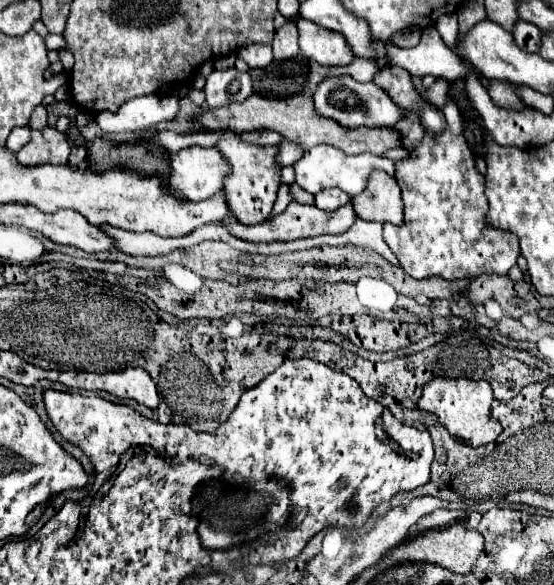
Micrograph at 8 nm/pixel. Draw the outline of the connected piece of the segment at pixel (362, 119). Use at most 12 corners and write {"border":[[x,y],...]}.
{"border":[[325,78],[315,108],[343,126],[391,126],[399,106],[373,82]]}

